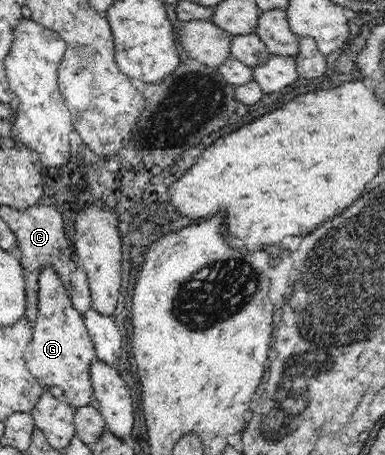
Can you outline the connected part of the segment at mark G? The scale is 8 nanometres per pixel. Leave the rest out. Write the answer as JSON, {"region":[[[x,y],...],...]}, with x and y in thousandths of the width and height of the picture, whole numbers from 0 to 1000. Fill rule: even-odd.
{"region":[[[114,585],[99,602],[99,695],[83,747],[68,769],[68,804],[101,842],[151,848],[166,859],[169,881],[200,899],[242,888],[234,800],[252,789],[216,692],[190,670],[177,633],[135,585]]]}

